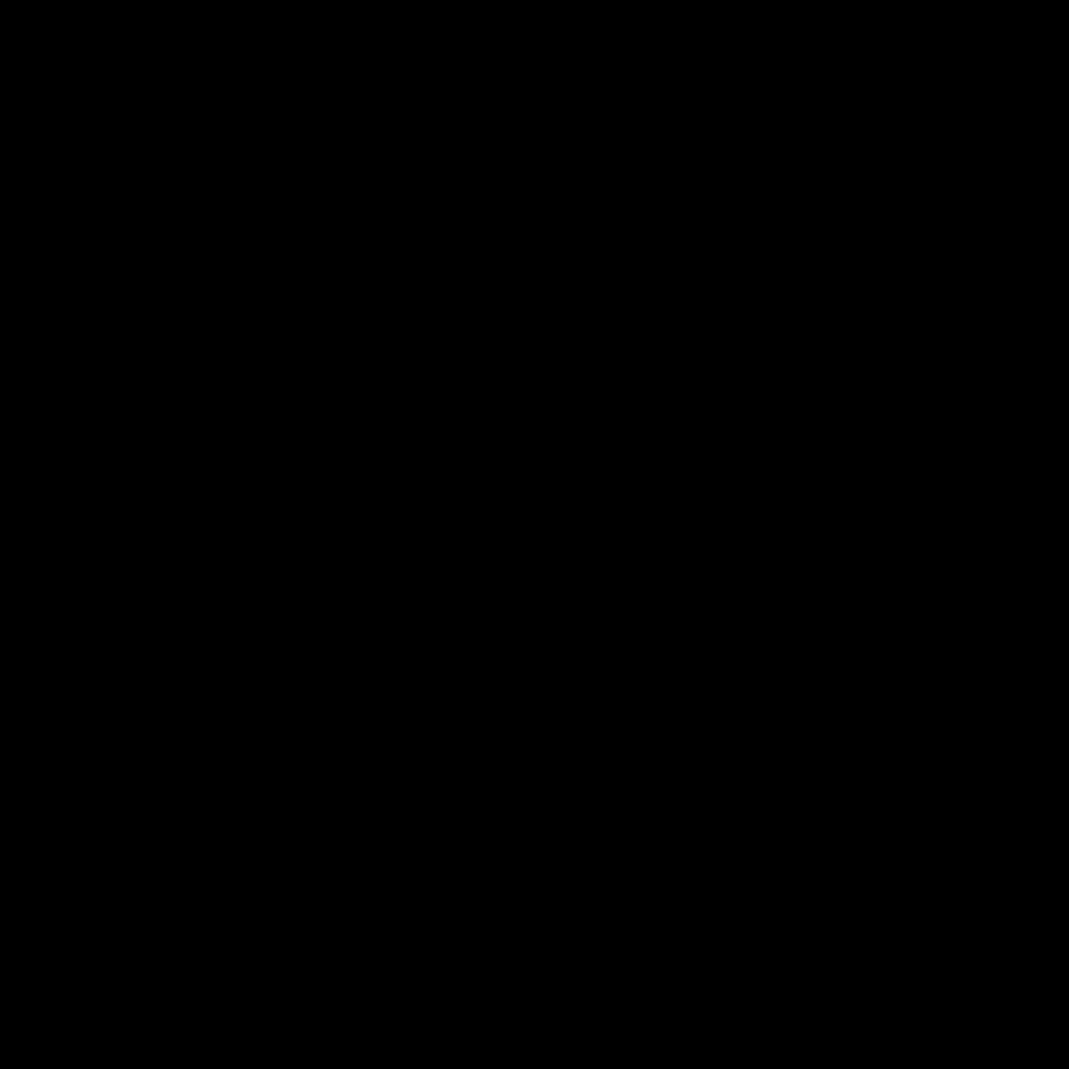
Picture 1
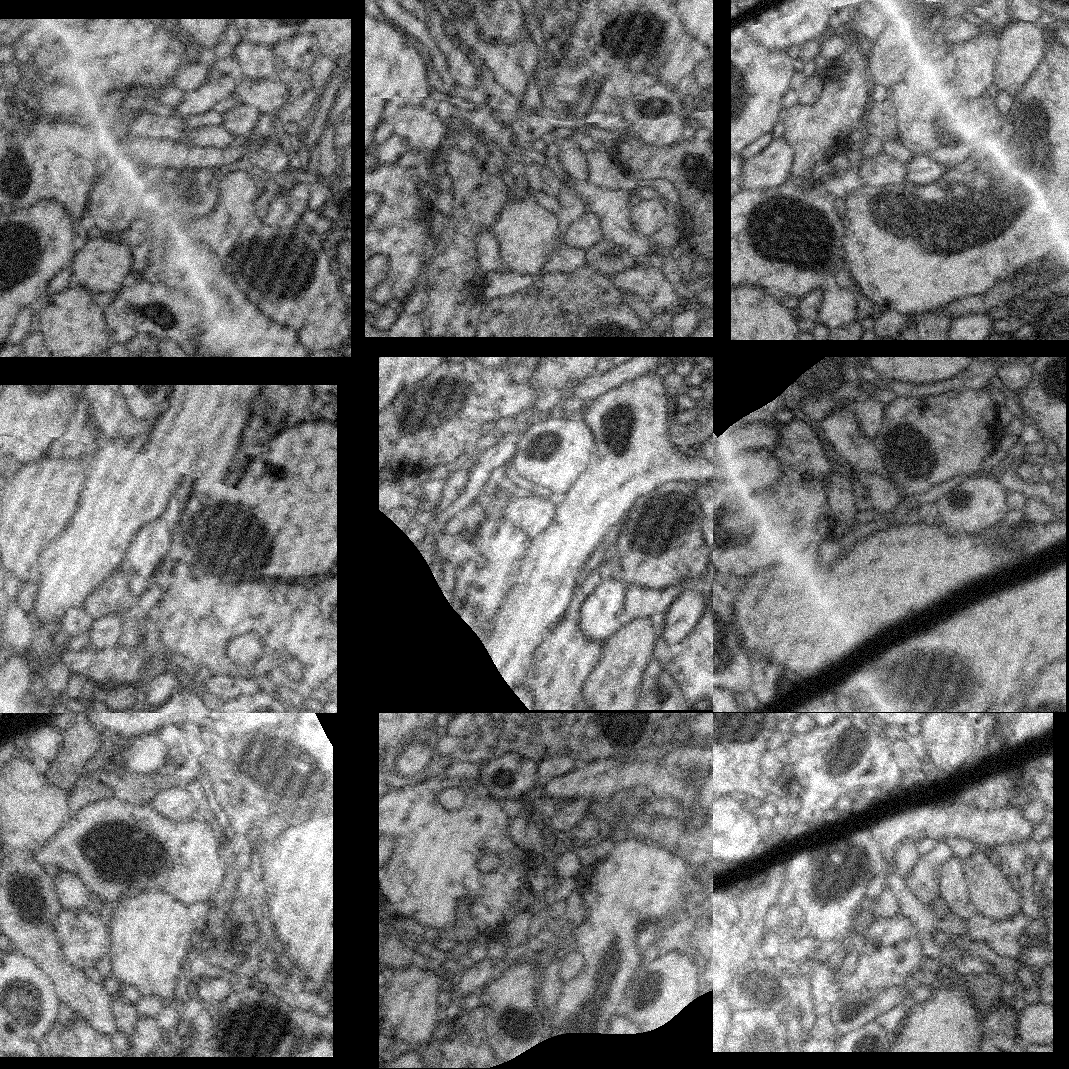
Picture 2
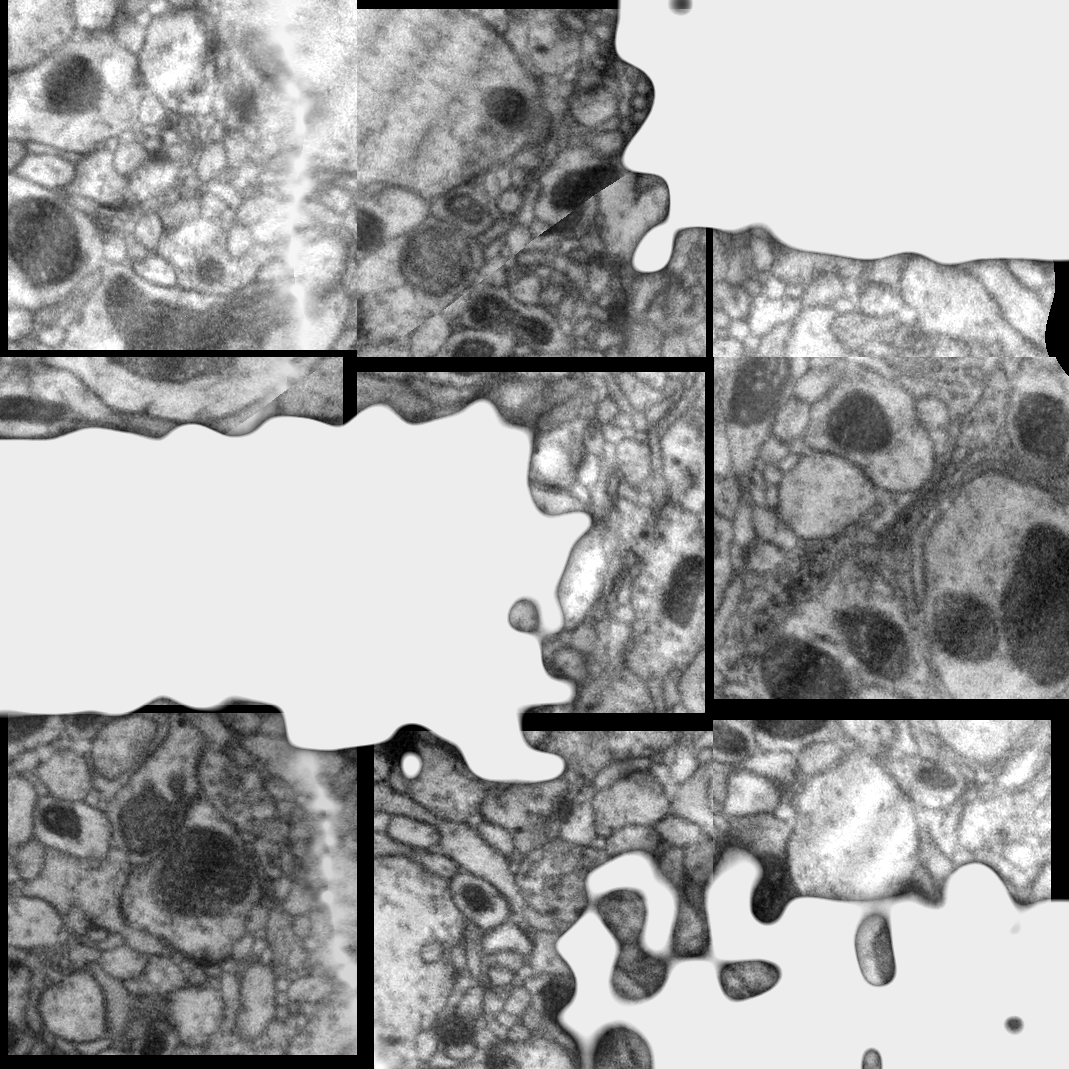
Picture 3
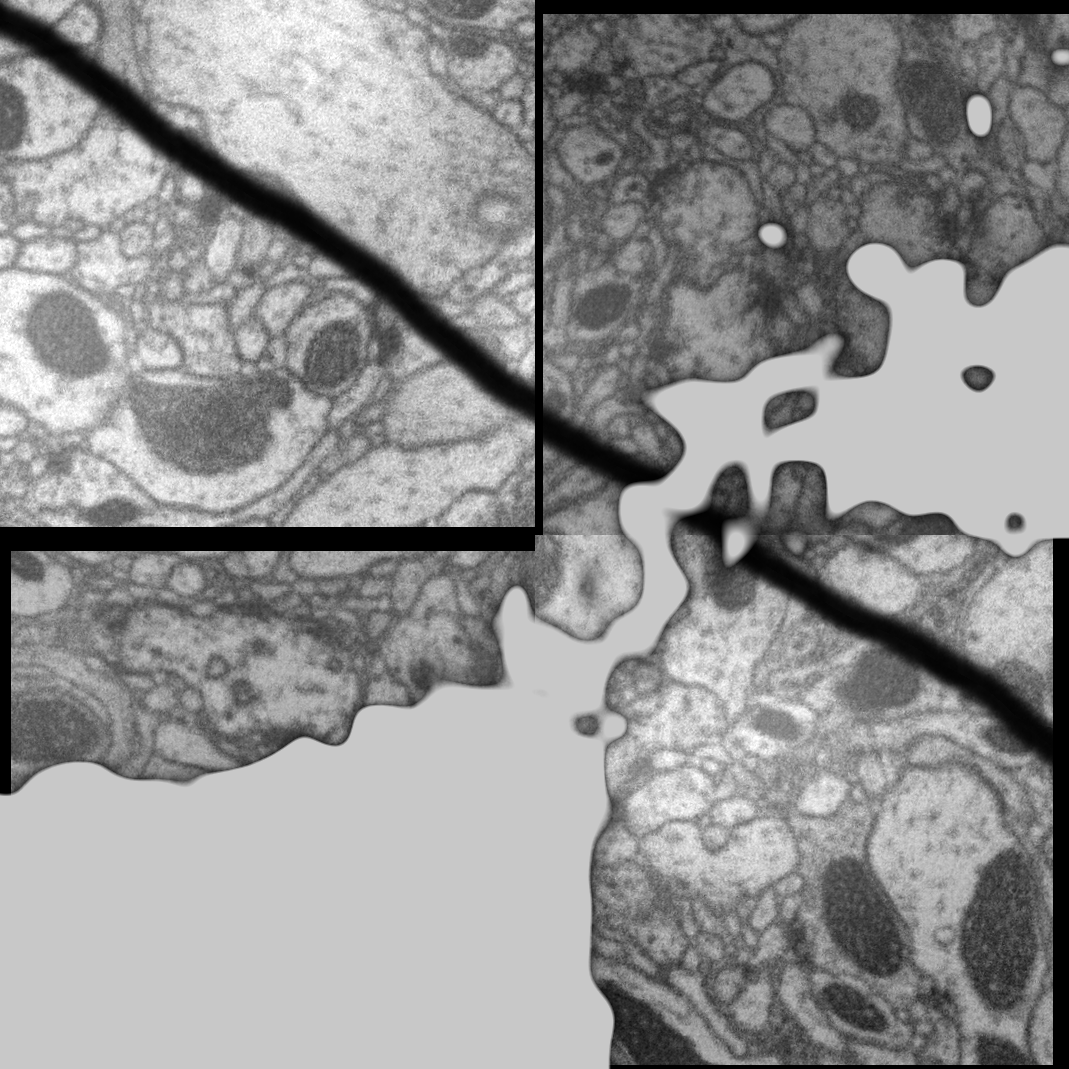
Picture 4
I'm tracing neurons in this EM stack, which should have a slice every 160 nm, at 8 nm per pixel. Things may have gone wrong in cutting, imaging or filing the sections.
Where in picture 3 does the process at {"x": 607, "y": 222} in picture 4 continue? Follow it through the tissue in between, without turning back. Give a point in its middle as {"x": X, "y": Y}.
{"x": 592, "y": 108}

